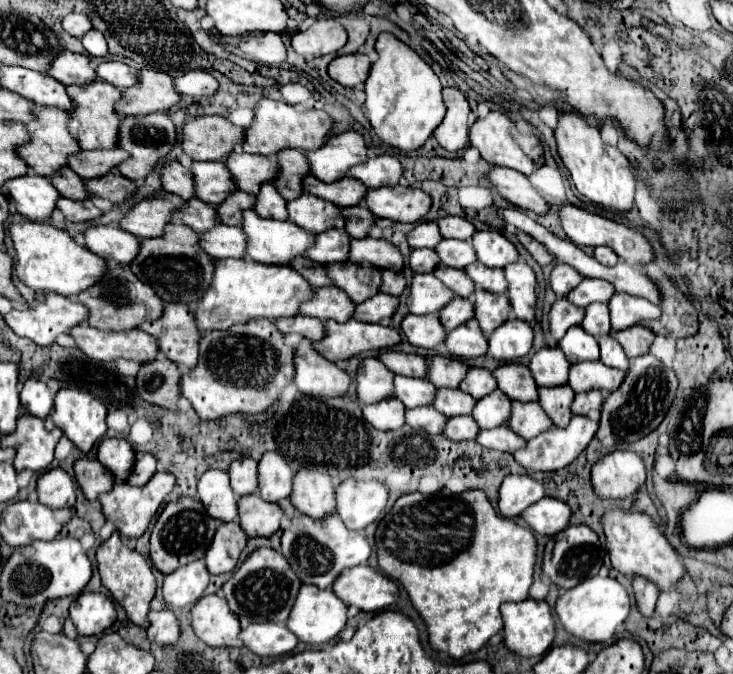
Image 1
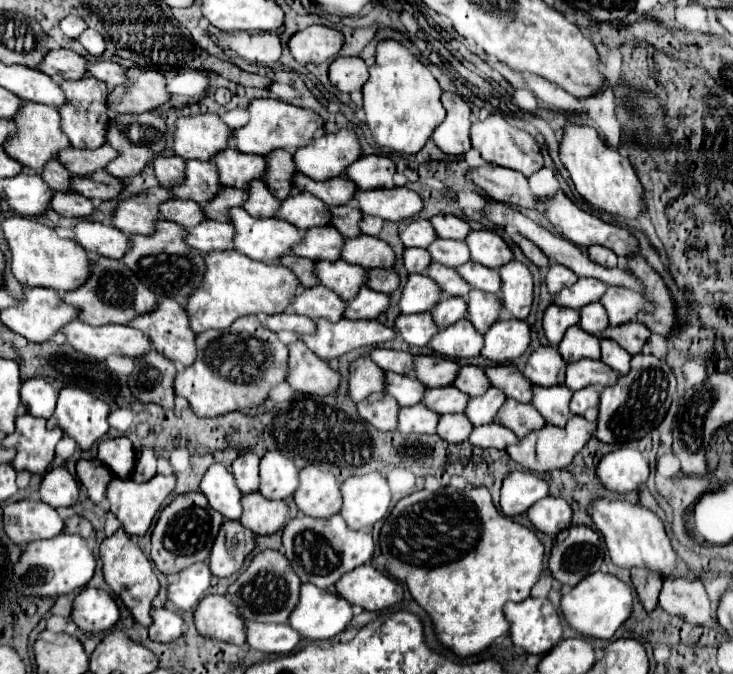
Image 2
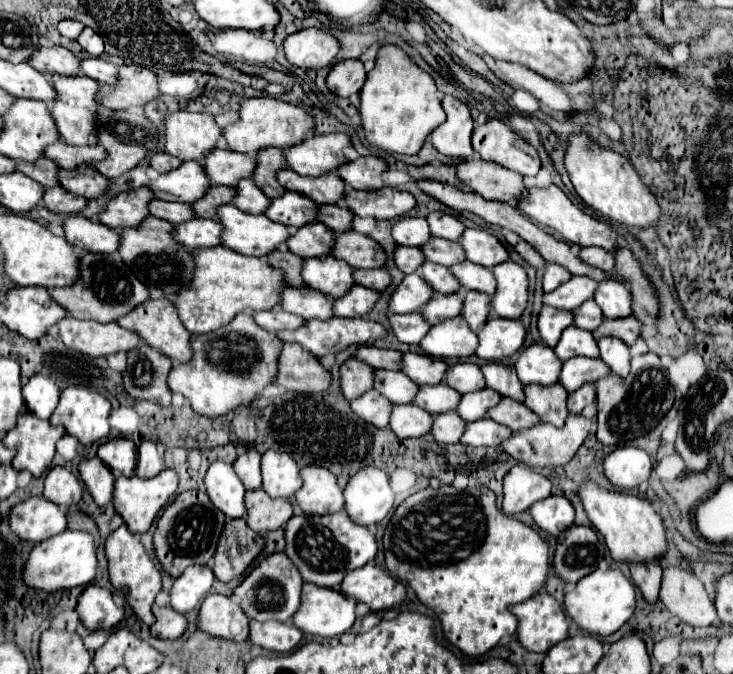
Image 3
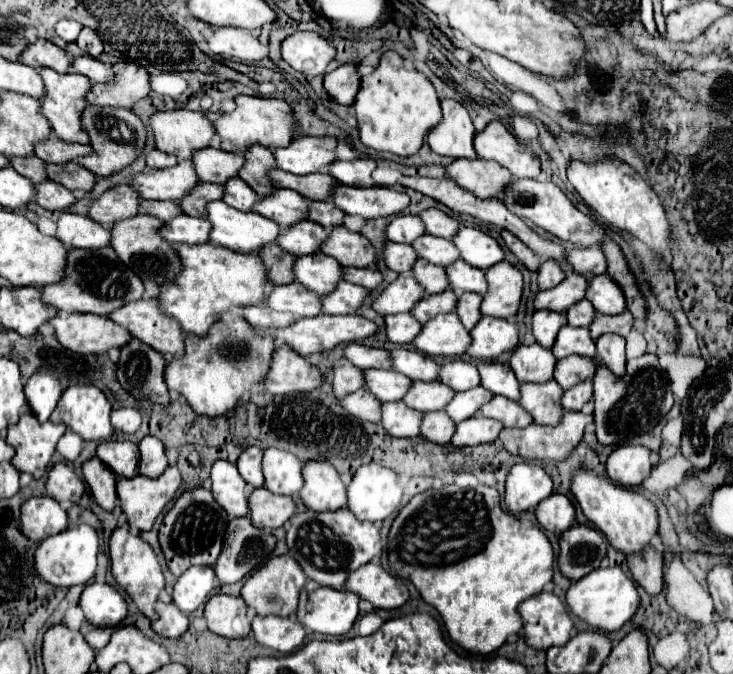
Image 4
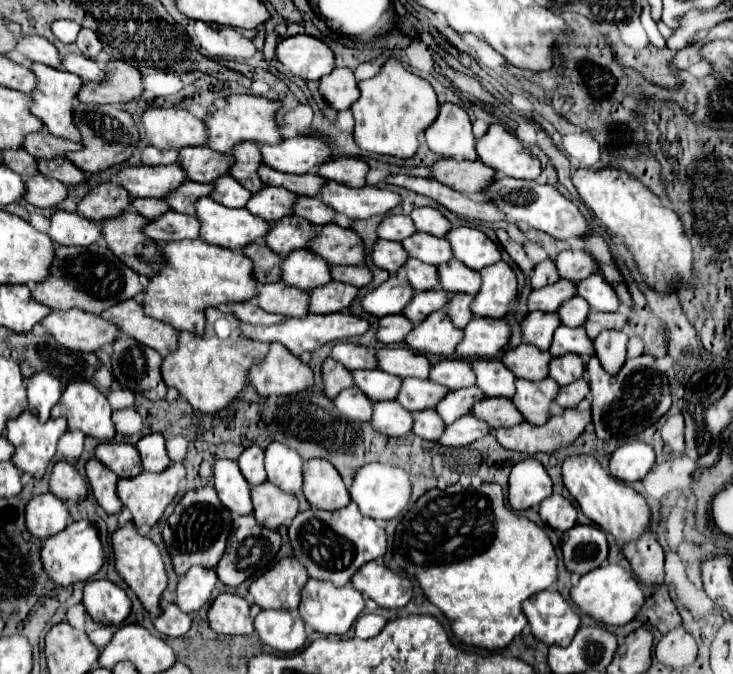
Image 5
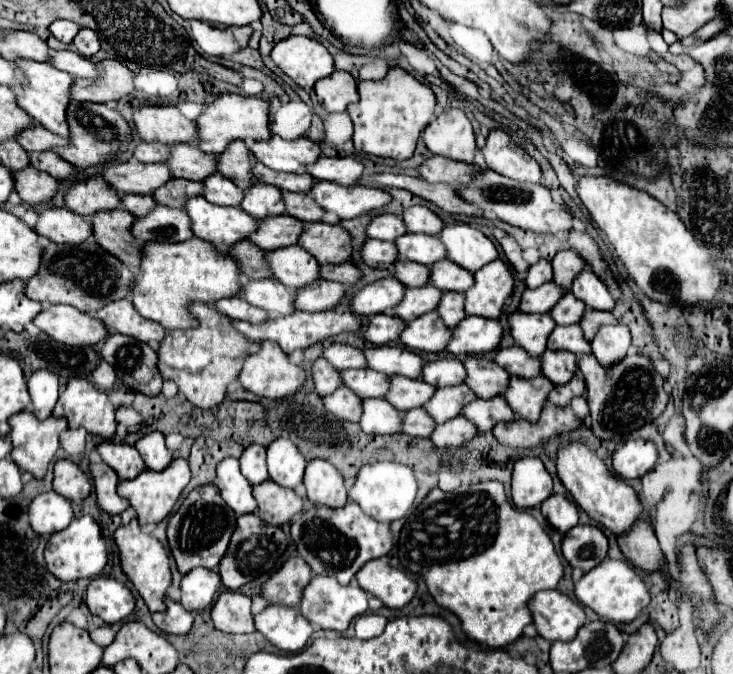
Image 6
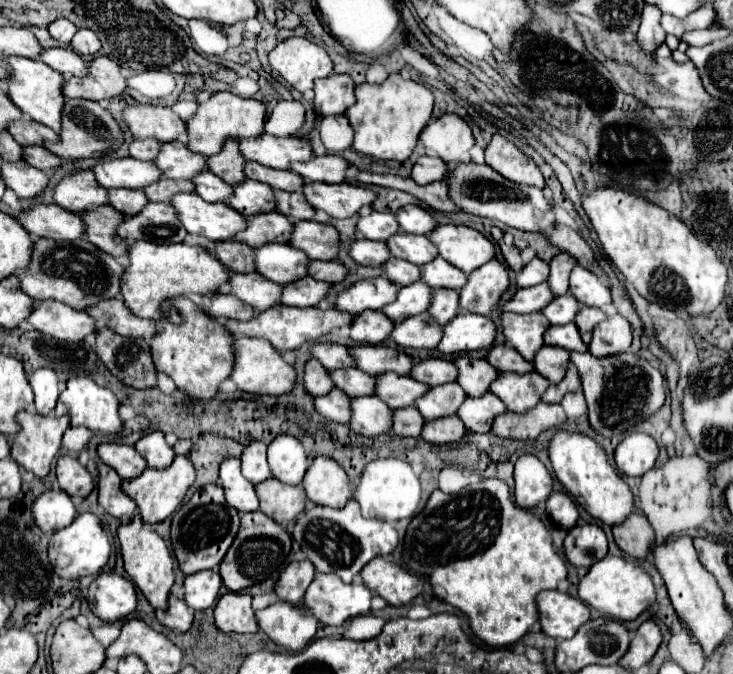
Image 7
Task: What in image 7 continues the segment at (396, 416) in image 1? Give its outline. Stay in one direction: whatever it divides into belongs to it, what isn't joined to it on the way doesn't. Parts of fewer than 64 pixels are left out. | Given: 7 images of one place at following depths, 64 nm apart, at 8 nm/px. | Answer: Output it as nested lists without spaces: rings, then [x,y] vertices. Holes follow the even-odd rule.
[[[334,388],[332,392],[324,394],[324,396],[316,396],[316,410],[332,420],[332,422],[340,422],[340,424],[348,424],[350,416],[352,416],[352,398],[346,396],[340,388]]]

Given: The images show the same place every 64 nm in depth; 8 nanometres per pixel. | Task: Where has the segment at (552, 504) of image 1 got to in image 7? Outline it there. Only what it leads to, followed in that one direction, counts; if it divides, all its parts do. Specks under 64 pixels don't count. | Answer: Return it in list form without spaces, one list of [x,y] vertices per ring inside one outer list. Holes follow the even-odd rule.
[[[552,492],[546,500],[546,514],[562,530],[570,530],[578,522],[578,508],[566,492]]]

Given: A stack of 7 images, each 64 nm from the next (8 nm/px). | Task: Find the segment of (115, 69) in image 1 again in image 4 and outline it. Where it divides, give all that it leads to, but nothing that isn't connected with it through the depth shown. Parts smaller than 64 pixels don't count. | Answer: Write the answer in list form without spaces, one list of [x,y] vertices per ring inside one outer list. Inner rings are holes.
[[[90,56],[74,58],[74,62],[72,62],[72,72],[84,74],[86,78],[92,80],[92,84],[112,80],[112,66],[96,60],[96,58],[90,58]]]

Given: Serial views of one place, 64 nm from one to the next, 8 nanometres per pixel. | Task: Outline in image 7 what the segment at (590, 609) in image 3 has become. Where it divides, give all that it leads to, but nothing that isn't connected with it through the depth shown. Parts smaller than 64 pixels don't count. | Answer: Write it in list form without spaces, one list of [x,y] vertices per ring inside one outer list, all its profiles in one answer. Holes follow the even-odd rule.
[[[606,556],[600,562],[596,562],[588,570],[588,574],[580,580],[578,598],[584,604],[602,612],[604,616],[610,616],[620,622],[628,622],[638,618],[656,600],[656,592],[654,592],[654,584],[650,576],[634,560]]]

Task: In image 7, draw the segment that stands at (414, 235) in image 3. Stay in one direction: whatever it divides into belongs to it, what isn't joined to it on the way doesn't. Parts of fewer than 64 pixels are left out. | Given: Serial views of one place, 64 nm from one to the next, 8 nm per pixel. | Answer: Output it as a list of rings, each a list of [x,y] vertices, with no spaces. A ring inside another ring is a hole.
[[[370,210],[370,214],[364,214],[356,226],[356,230],[368,240],[388,240],[398,232],[398,228],[400,226],[394,214],[382,214],[376,210]]]

